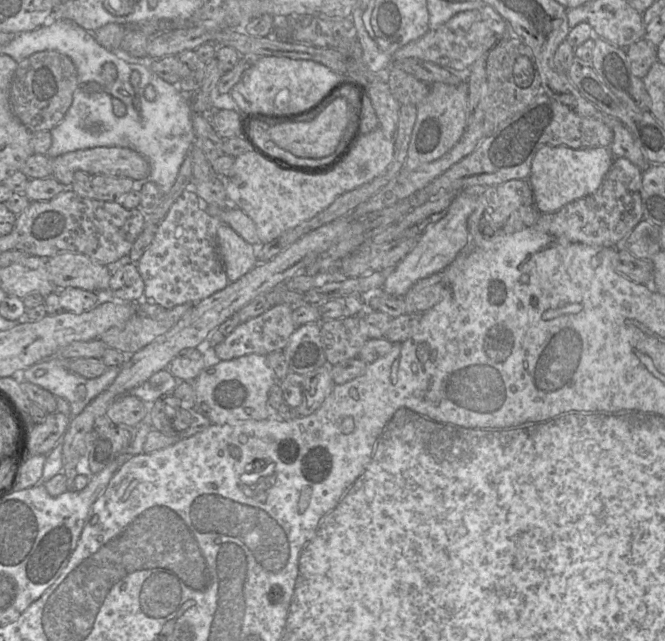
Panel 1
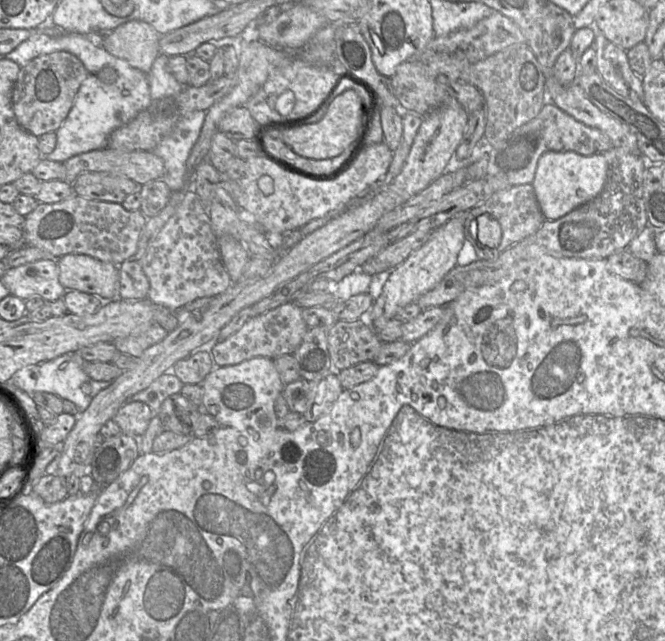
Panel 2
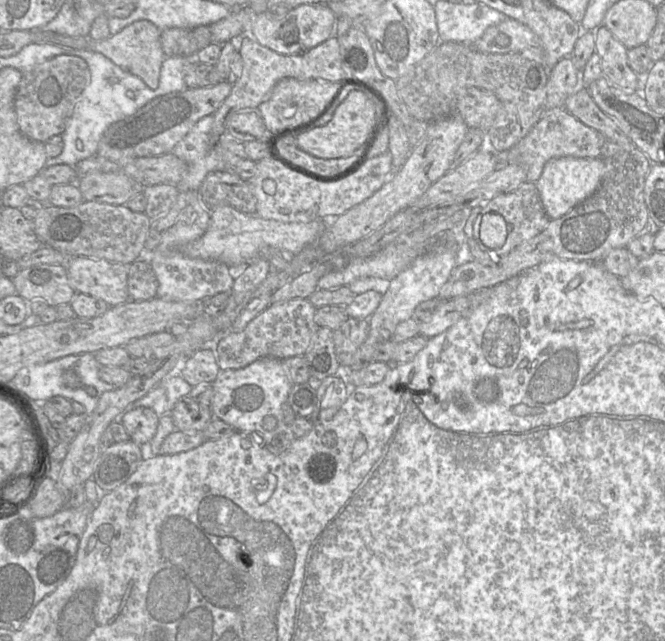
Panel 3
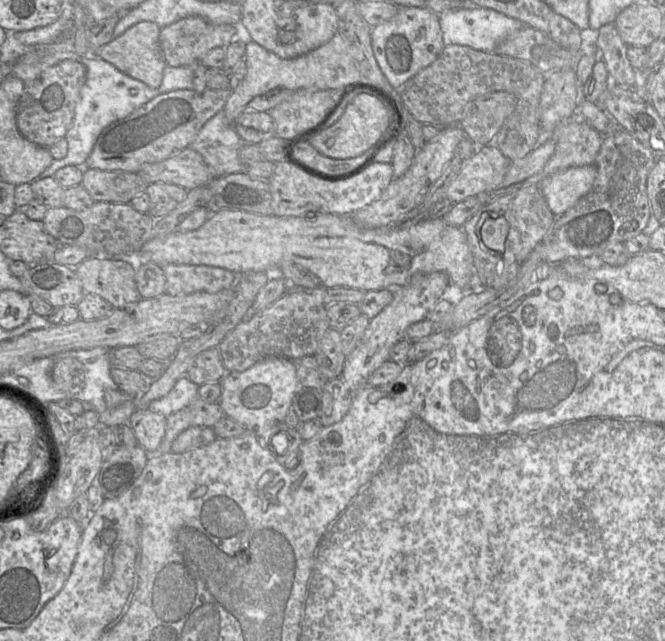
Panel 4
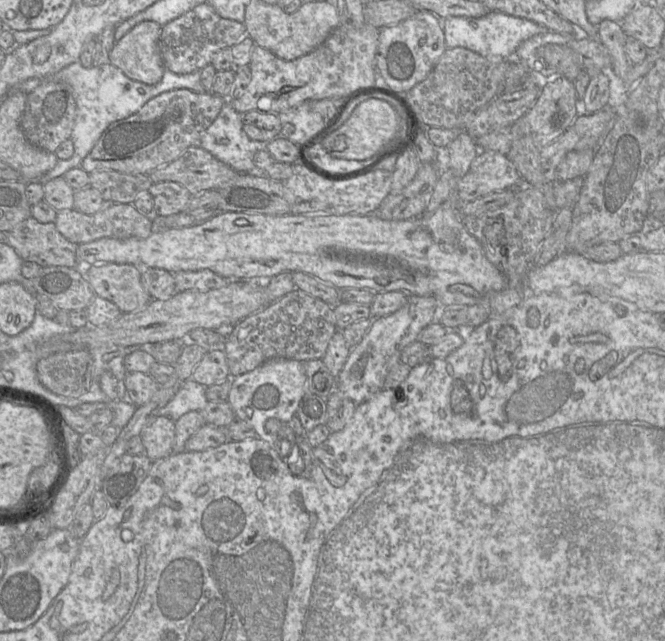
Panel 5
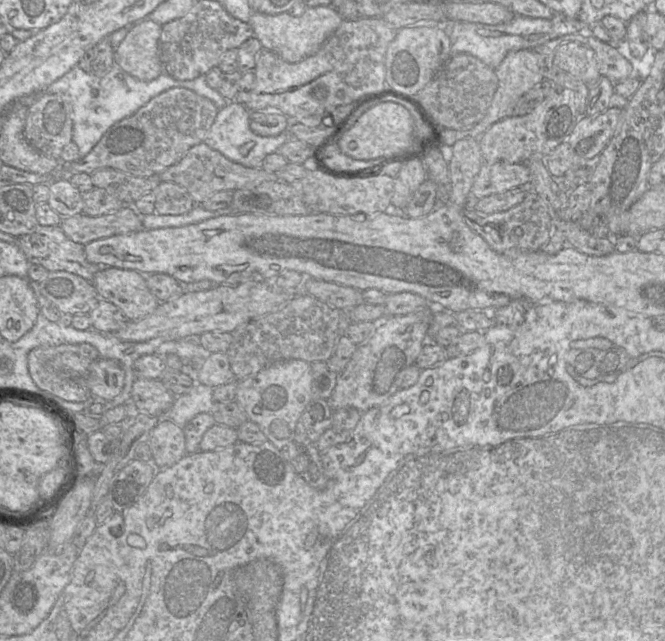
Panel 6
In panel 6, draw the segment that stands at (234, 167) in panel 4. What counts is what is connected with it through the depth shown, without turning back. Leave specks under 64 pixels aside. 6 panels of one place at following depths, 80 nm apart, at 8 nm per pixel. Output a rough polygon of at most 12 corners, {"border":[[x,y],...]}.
{"border":[[236,101],[218,111],[204,143],[229,160],[261,168],[292,139],[259,136]]}

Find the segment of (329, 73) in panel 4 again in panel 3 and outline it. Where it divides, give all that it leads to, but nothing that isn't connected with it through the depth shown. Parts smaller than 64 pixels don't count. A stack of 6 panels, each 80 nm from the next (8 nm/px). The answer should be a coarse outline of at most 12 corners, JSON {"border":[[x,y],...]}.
{"border":[[332,36],[296,55],[243,38],[241,77],[213,114],[211,145],[229,118],[257,109],[283,78],[348,76]]}

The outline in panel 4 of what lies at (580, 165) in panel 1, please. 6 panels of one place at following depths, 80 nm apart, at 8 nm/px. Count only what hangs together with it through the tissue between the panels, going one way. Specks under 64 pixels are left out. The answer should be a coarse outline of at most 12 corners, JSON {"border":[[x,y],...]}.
{"border":[[595,164],[544,177],[539,188],[555,217],[592,188]]}

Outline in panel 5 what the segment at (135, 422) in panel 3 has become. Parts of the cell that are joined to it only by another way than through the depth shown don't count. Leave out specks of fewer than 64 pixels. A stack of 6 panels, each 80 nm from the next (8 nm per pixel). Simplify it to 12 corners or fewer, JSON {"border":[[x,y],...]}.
{"border":[[159,416],[140,436],[152,462],[173,454],[175,421]]}

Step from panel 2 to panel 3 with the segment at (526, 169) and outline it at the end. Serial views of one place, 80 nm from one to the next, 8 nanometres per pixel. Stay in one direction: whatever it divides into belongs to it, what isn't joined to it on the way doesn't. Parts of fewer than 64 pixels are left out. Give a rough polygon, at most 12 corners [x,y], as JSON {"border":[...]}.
{"border":[[564,108],[544,109],[498,166],[526,182],[553,158],[598,158],[607,139]]}

